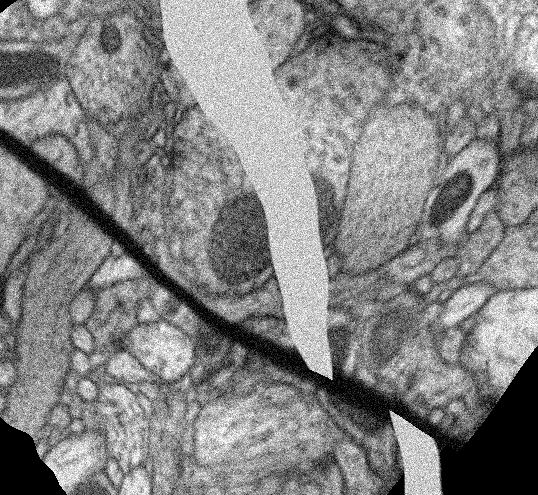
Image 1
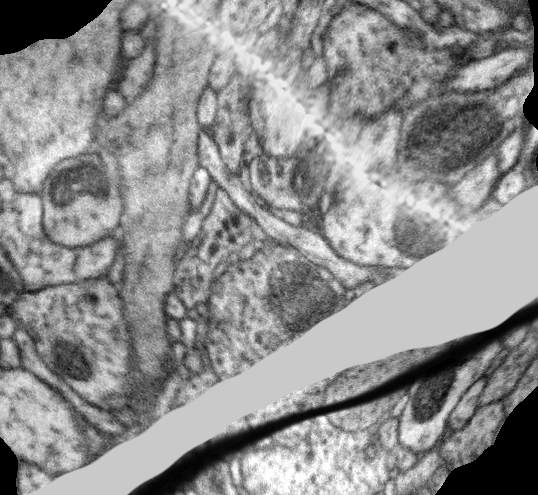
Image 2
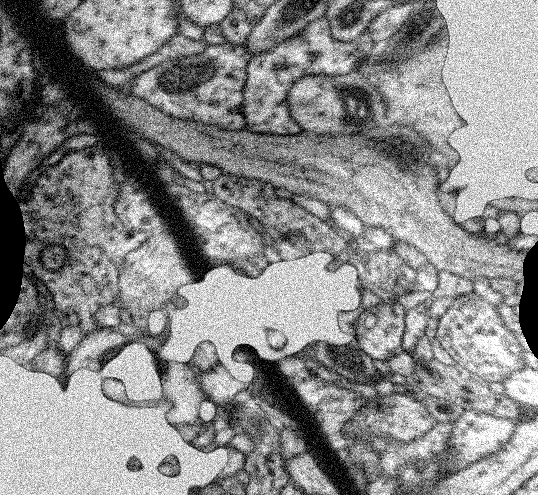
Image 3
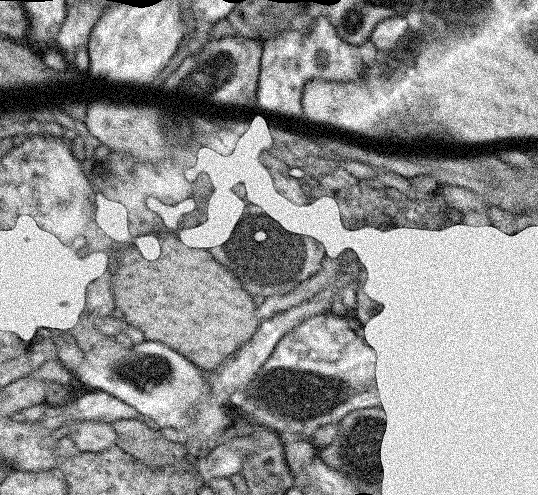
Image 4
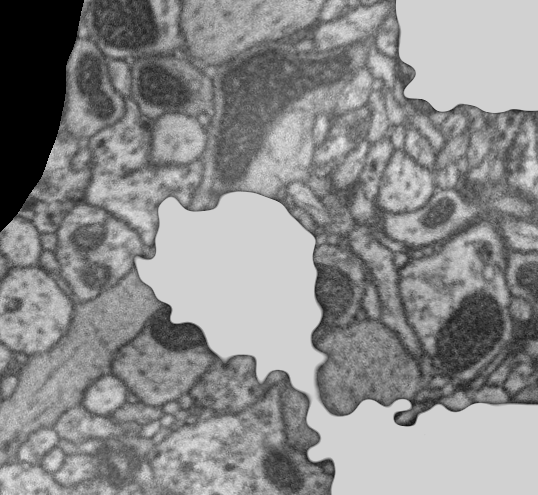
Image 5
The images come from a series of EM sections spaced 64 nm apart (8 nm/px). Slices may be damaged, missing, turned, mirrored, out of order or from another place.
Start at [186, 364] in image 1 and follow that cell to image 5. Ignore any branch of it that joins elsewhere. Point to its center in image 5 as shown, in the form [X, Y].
[403, 188]

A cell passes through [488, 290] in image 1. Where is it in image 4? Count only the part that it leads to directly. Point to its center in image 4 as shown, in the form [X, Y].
[222, 461]

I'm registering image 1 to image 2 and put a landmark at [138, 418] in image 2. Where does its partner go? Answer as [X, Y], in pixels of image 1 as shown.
[146, 32]

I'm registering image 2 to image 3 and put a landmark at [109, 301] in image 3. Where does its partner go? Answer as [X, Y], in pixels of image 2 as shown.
[377, 431]

